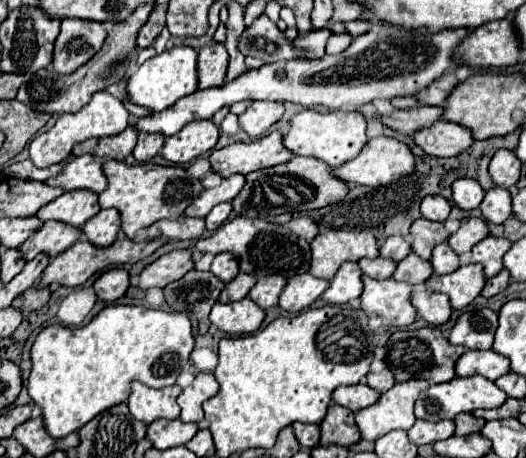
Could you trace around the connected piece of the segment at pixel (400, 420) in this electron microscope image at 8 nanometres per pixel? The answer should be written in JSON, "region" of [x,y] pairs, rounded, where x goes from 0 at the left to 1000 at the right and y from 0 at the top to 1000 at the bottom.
{"region":[[[804,828],[751,836],[713,884],[679,897],[675,924],[686,941],[686,959],[713,963],[747,937],[778,937],[789,924],[789,871],[812,845],[816,836]]]}

